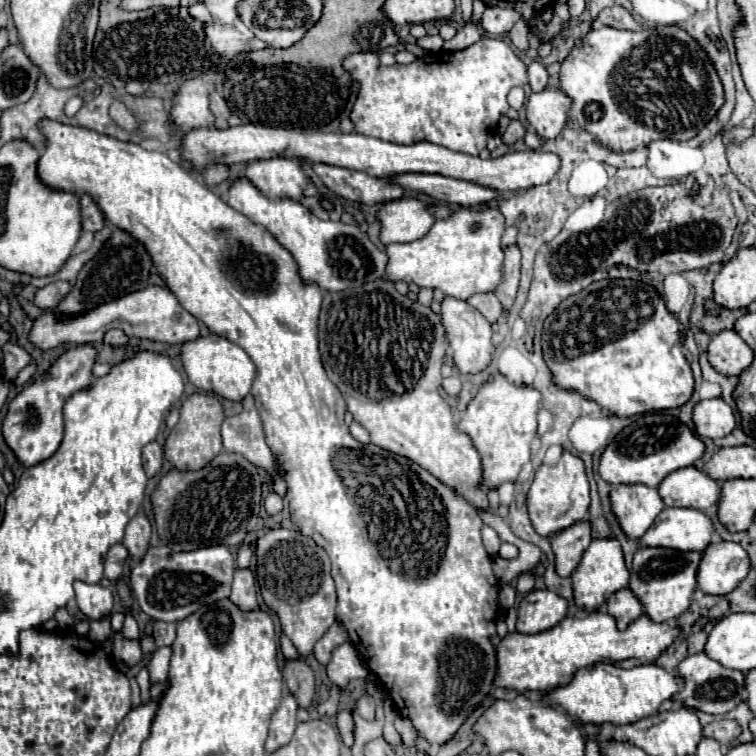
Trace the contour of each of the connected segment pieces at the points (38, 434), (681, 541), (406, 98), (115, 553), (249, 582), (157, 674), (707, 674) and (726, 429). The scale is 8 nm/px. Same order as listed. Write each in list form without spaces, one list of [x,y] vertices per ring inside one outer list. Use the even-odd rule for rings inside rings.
[[[76,346],[64,352],[38,380],[24,386],[24,390],[10,402],[2,422],[2,434],[6,444],[14,450],[16,458],[24,466],[34,466],[58,450],[64,436],[62,406],[74,392],[90,388],[96,356],[98,352],[94,346]]]
[[[664,508],[656,516],[652,528],[638,540],[640,548],[672,548],[680,552],[702,552],[714,534],[714,526],[706,514],[694,508]]]
[[[482,38],[458,52],[428,52],[408,66],[382,66],[377,52],[361,51],[344,58],[344,70],[360,84],[358,98],[350,114],[356,132],[394,144],[416,144],[424,140],[438,146],[452,146],[454,152],[466,152],[472,156],[478,156],[480,150],[486,148],[488,138],[496,134],[500,116],[504,116],[510,108],[506,102],[510,88],[528,82],[526,64],[504,40],[496,38]]]
[[[122,544],[112,546],[106,554],[106,560],[104,560],[104,576],[112,582],[118,580],[126,562],[128,562],[128,550]]]
[[[238,568],[234,572],[234,582],[232,582],[232,594],[230,600],[240,608],[240,610],[256,610],[256,586],[254,586],[254,574],[250,568]]]
[[[164,646],[158,648],[148,664],[148,672],[150,672],[150,682],[156,684],[156,680],[168,680],[168,662],[172,656],[172,648]]]
[[[704,652],[684,658],[676,666],[676,676],[680,676],[684,680],[684,688],[680,692],[676,692],[676,696],[672,696],[672,700],[684,704],[686,708],[702,710],[708,714],[726,714],[744,700],[744,674],[722,666],[716,660],[710,660]]]
[[[722,398],[696,402],[692,410],[692,420],[698,436],[706,436],[706,438],[722,438],[730,434],[736,426],[734,412]]]

